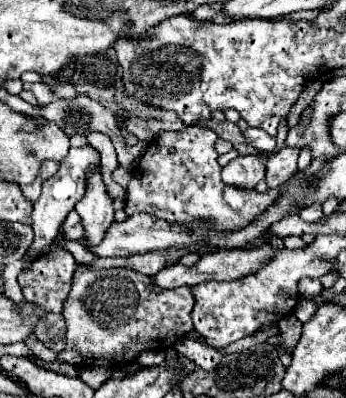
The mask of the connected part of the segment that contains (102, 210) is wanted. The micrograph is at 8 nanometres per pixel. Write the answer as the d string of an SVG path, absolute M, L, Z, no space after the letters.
M94 167L88 171L86 193L76 203L76 213L82 217L86 235L82 239L84 245L98 245L106 233L106 227L114 221L112 199L102 181L102 167Z

